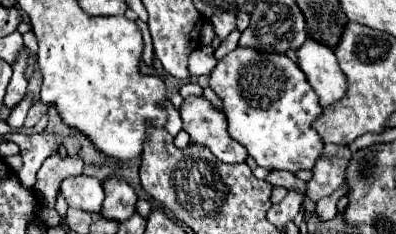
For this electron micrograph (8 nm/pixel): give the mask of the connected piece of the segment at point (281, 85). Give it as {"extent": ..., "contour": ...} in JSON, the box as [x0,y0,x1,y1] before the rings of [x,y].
{"extent":[209,47,323,173],"contour":[[[235,47],[211,71],[209,87],[223,101],[223,111],[229,121],[229,135],[247,149],[259,167],[285,169],[295,173],[301,169],[311,169],[315,165],[315,157],[319,157],[323,143],[317,131],[311,129],[311,123],[317,115],[321,115],[321,105],[315,91],[311,91],[311,85],[307,83],[303,71],[299,71],[299,65],[287,55],[261,53],[251,47]]]}

